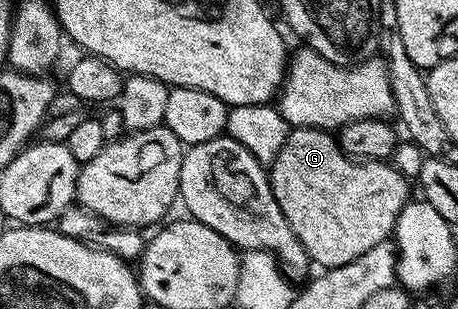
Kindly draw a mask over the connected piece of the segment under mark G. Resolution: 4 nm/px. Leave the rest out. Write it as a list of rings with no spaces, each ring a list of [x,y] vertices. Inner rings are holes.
[[[314,126],[290,129],[268,176],[275,200],[279,208],[283,208],[283,216],[287,216],[287,224],[291,224],[291,232],[299,236],[299,244],[303,244],[310,263],[317,265],[318,262],[318,267],[321,268],[346,266],[351,264],[351,260],[363,256],[363,252],[375,248],[375,244],[390,241],[397,229],[399,212],[403,212],[403,208],[411,200],[410,179],[402,176],[392,161],[366,162],[351,158],[342,152],[336,137],[330,131]]]

